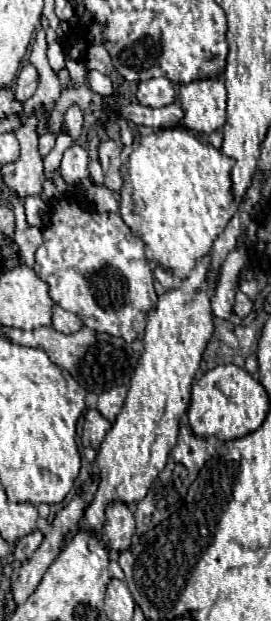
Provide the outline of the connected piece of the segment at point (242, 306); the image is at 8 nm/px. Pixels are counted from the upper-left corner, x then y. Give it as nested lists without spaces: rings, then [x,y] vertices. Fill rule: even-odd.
[[[235,288],[235,308],[233,308],[233,312],[245,318],[245,316],[249,316],[251,310],[253,310],[253,302],[249,300],[249,296],[245,296],[239,288]]]

